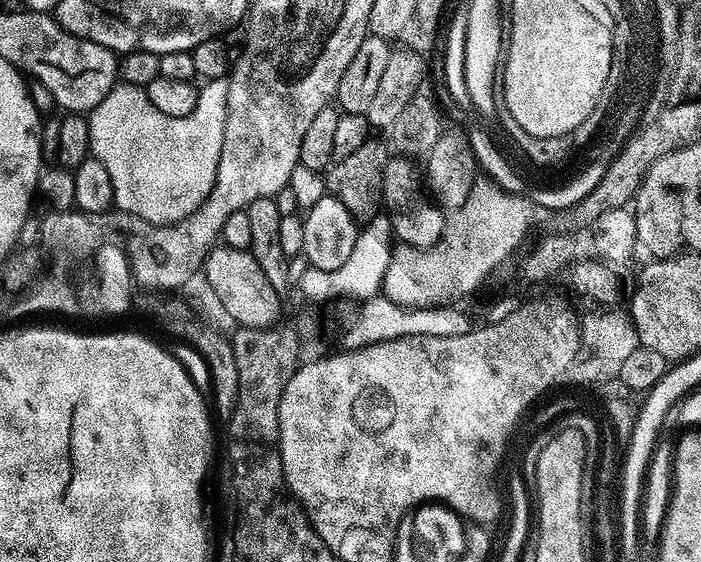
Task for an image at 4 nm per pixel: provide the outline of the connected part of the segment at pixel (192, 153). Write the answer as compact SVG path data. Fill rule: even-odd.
M210 80L203 87L198 91L198 102L194 110L190 110L186 118L166 118L166 114L154 110L145 89L123 82L115 84L110 94L106 94L106 98L102 98L102 102L98 102L98 106L87 113L90 130L88 147L95 160L102 162L110 174L110 182L114 186L112 203L119 211L128 212L151 224L167 226L189 219L204 205L216 184L218 164L222 158L228 81Z

